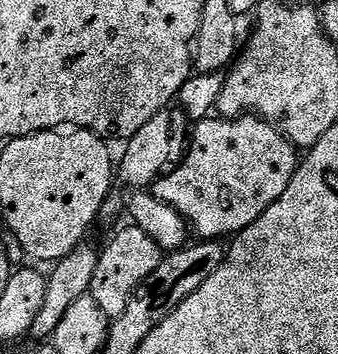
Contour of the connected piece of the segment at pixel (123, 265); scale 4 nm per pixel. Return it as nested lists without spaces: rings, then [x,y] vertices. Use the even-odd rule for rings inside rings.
[[[136,225],[128,226],[123,228],[105,248],[100,248],[95,265],[95,277],[91,277],[89,286],[89,294],[95,301],[99,301],[99,309],[103,309],[103,313],[107,313],[111,321],[124,313],[139,285],[143,285],[143,281],[147,281],[147,277],[151,277],[151,273],[159,269],[163,258],[161,246],[151,241],[151,237],[143,233],[143,229]]]

